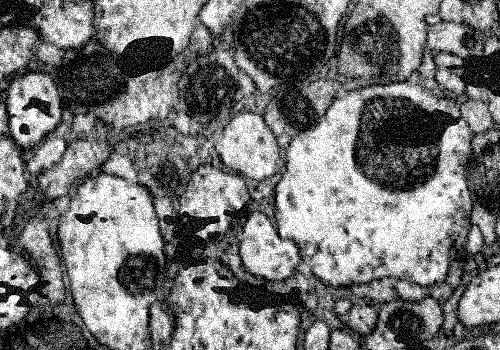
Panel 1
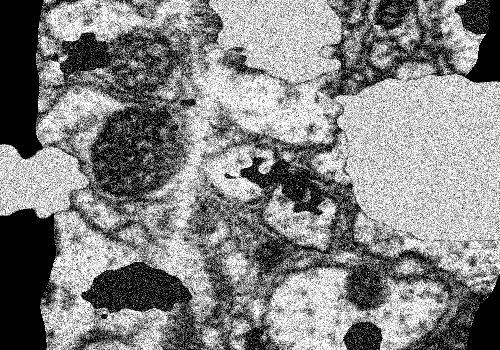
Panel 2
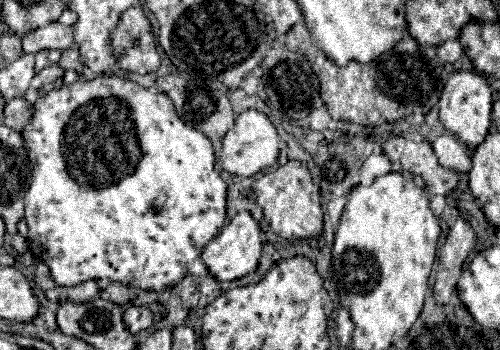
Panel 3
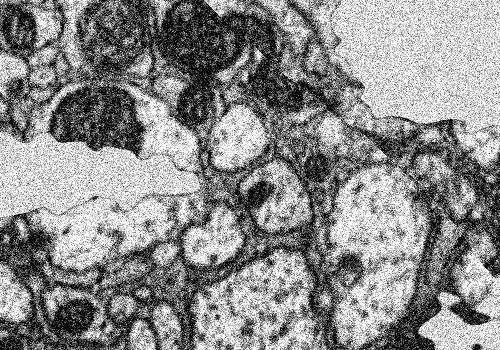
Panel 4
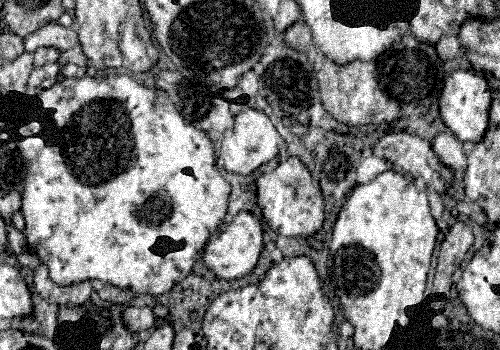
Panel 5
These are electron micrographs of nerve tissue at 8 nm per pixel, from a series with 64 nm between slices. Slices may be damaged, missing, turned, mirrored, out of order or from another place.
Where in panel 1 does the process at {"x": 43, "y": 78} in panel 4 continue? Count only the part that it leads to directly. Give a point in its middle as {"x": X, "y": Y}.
{"x": 445, "y": 79}

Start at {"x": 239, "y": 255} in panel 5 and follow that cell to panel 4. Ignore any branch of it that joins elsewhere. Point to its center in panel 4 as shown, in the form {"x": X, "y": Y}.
{"x": 215, "y": 243}

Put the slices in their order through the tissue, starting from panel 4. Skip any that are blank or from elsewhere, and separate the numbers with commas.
4, 2, 1, 3, 5

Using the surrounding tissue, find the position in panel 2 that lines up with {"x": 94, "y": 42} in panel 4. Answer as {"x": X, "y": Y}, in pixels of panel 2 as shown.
{"x": 153, "y": 42}

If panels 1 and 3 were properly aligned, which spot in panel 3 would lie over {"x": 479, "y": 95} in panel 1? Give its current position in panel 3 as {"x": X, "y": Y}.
{"x": 20, "y": 95}

